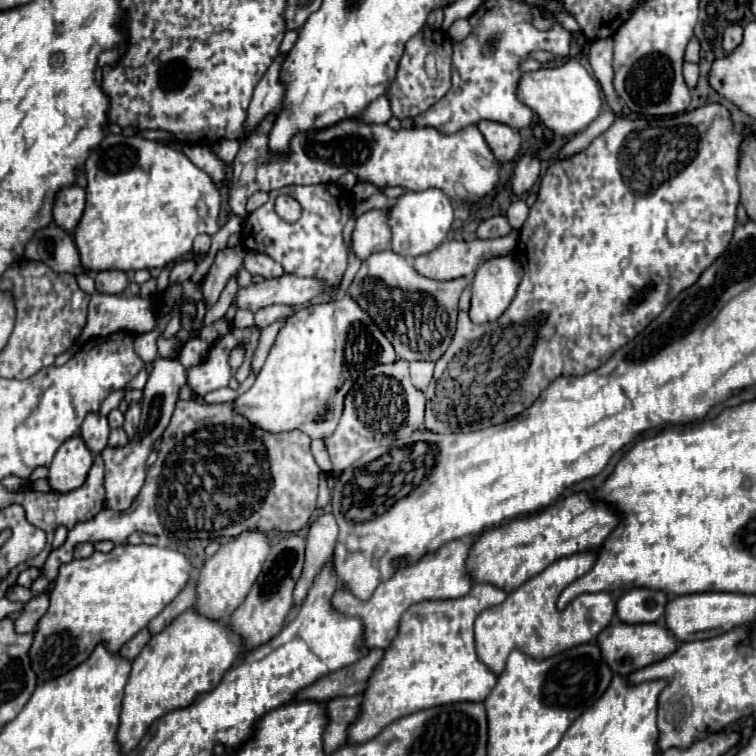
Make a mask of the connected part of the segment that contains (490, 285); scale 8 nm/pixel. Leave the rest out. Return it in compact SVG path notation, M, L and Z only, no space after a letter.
M511 256L483 262L473 278L469 316L475 324L495 322L511 304L523 270Z

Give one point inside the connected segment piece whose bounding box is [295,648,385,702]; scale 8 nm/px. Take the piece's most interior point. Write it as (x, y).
(351, 680)

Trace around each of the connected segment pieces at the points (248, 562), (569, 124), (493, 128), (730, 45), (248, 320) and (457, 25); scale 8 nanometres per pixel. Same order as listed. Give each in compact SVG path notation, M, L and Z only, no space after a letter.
M247 530L241 532L237 538L229 540L227 544L221 544L221 548L205 560L199 578L197 578L197 612L217 618L217 620L229 620L235 608L245 600L247 592L251 590L253 582L257 580L259 572L263 570L263 564L271 552L271 540L267 532L261 530Z
M567 58L561 66L523 72L517 96L557 136L569 136L585 130L597 118L601 108L601 90L597 80L591 78L575 58Z
M481 120L477 128L481 130L485 142L489 144L491 152L501 164L511 162L517 156L521 148L521 136L515 128L505 126L501 122L491 122L491 120Z
M729 24L723 32L723 48L725 52L731 52L739 42L741 42L741 36L743 36L743 28L739 24Z
M237 310L235 320L233 320L233 326L237 326L237 328L253 326L253 312L251 310Z
M458 19L455 21L449 29L449 37L453 42L458 42L465 39L469 32L471 32L471 26L468 19Z

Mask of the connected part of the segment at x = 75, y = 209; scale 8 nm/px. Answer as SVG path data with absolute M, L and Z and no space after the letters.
M77 184L61 188L55 196L55 208L53 208L53 218L57 226L65 228L69 234L73 234L81 214L85 208L85 190Z

